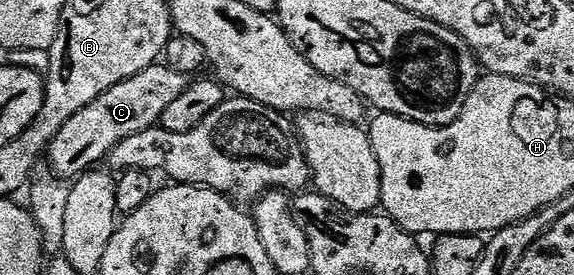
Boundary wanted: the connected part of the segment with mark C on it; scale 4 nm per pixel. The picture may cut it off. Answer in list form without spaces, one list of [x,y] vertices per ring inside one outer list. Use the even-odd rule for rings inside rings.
[[[156,63],[145,71],[133,75],[127,81],[109,87],[93,103],[89,103],[57,135],[49,146],[51,169],[56,178],[75,179],[88,172],[98,161],[102,162],[121,139],[137,135],[146,129],[154,129],[162,122],[165,107],[170,107],[189,84],[188,74],[172,69],[166,63]]]

